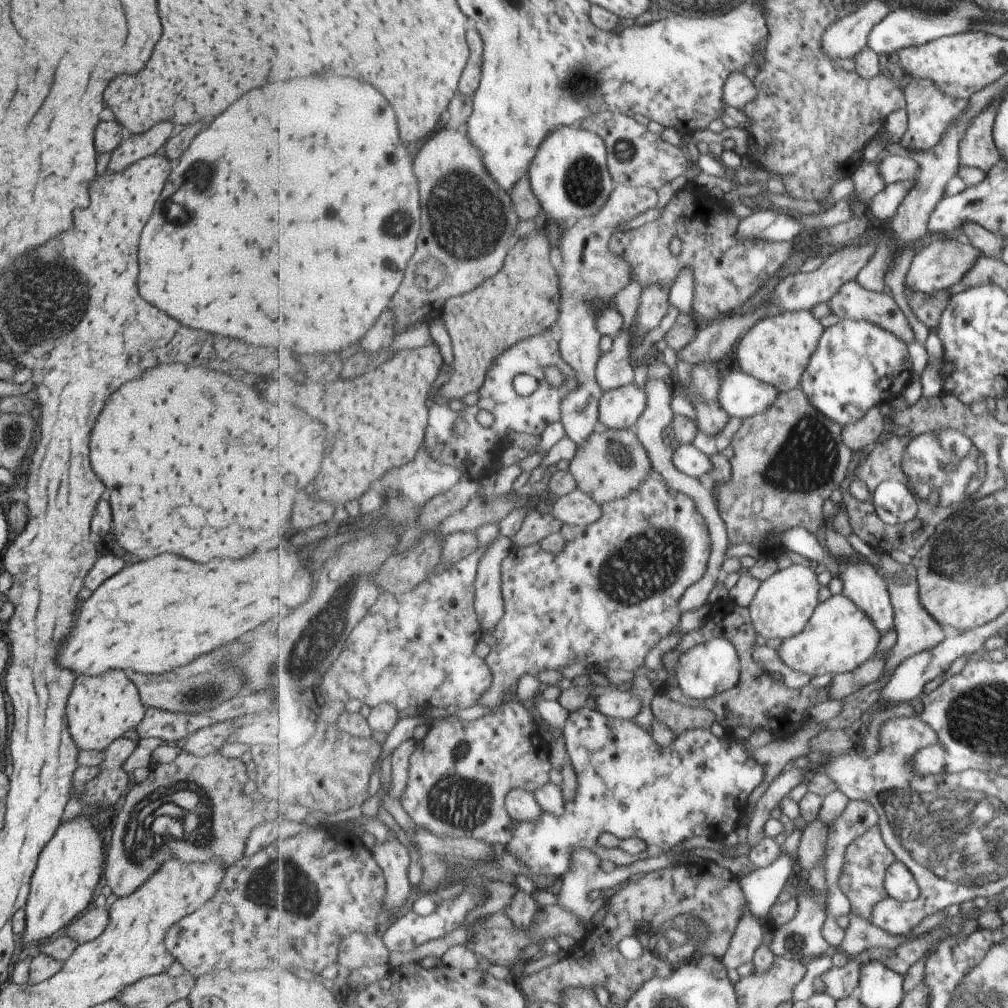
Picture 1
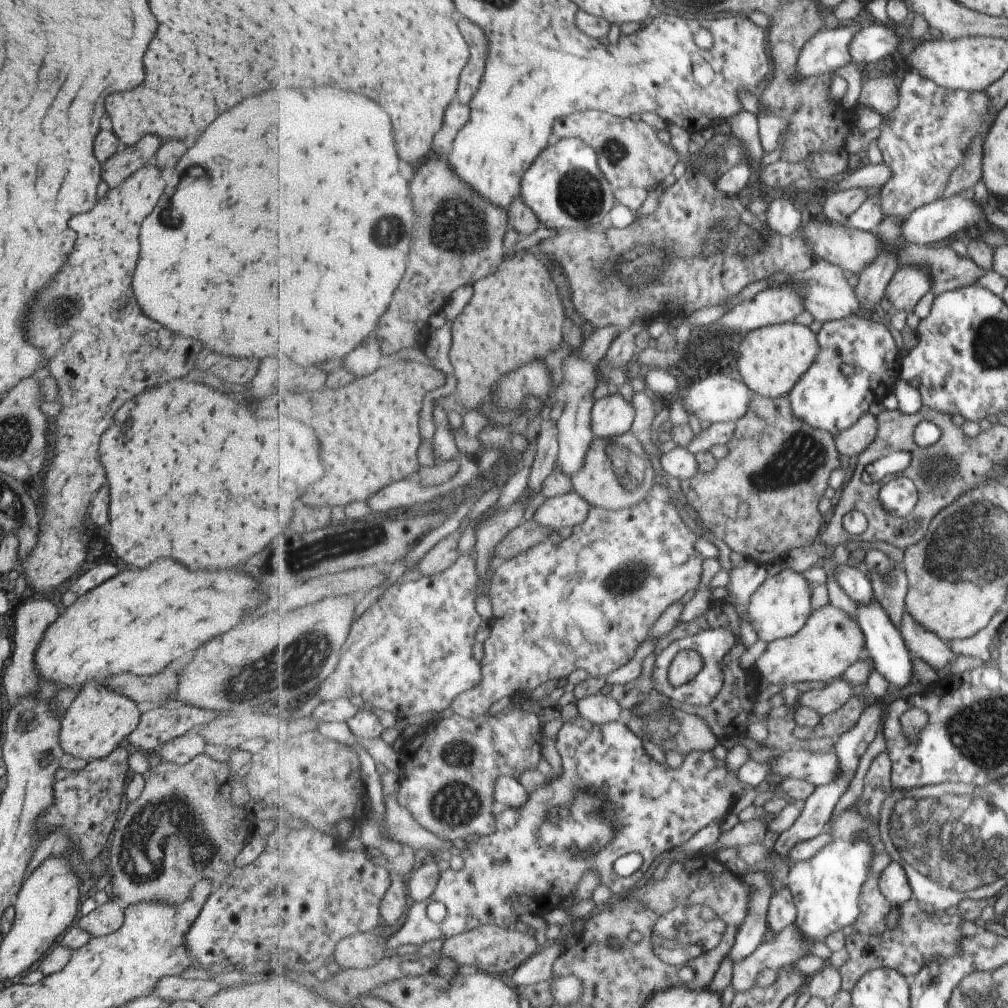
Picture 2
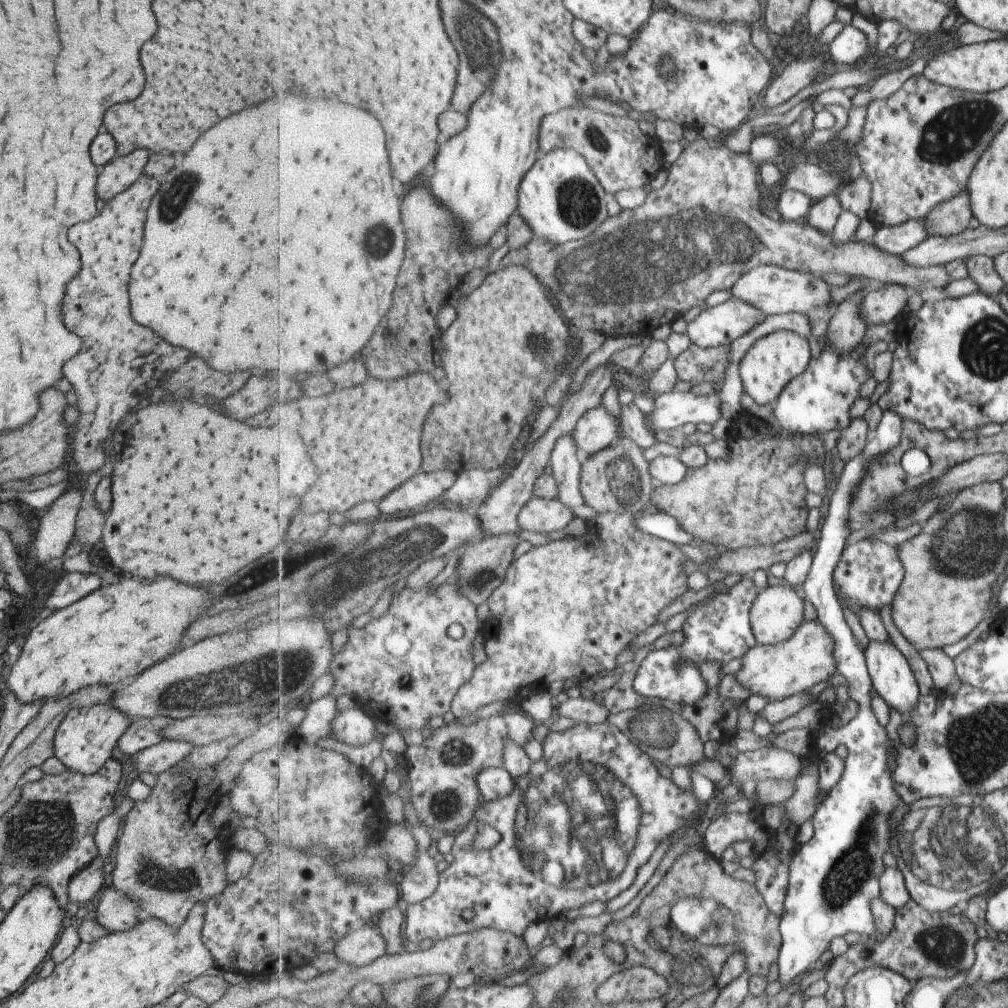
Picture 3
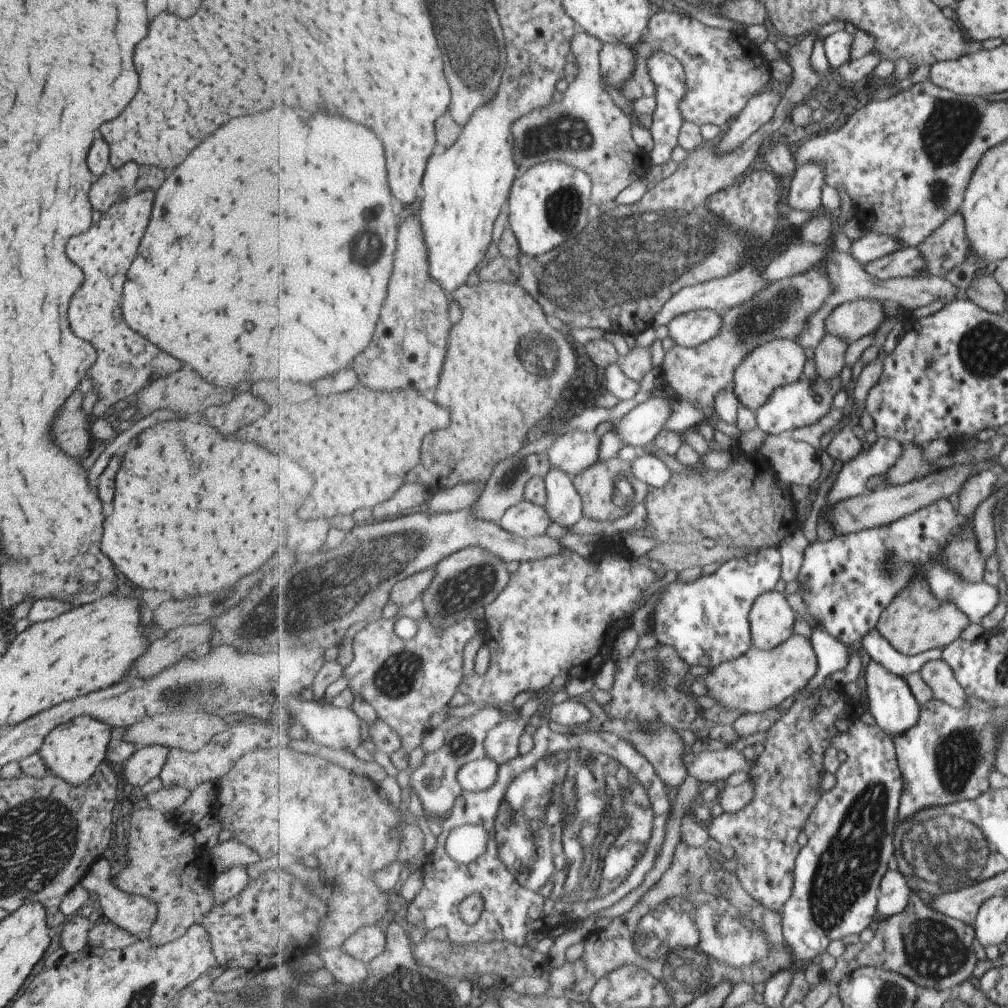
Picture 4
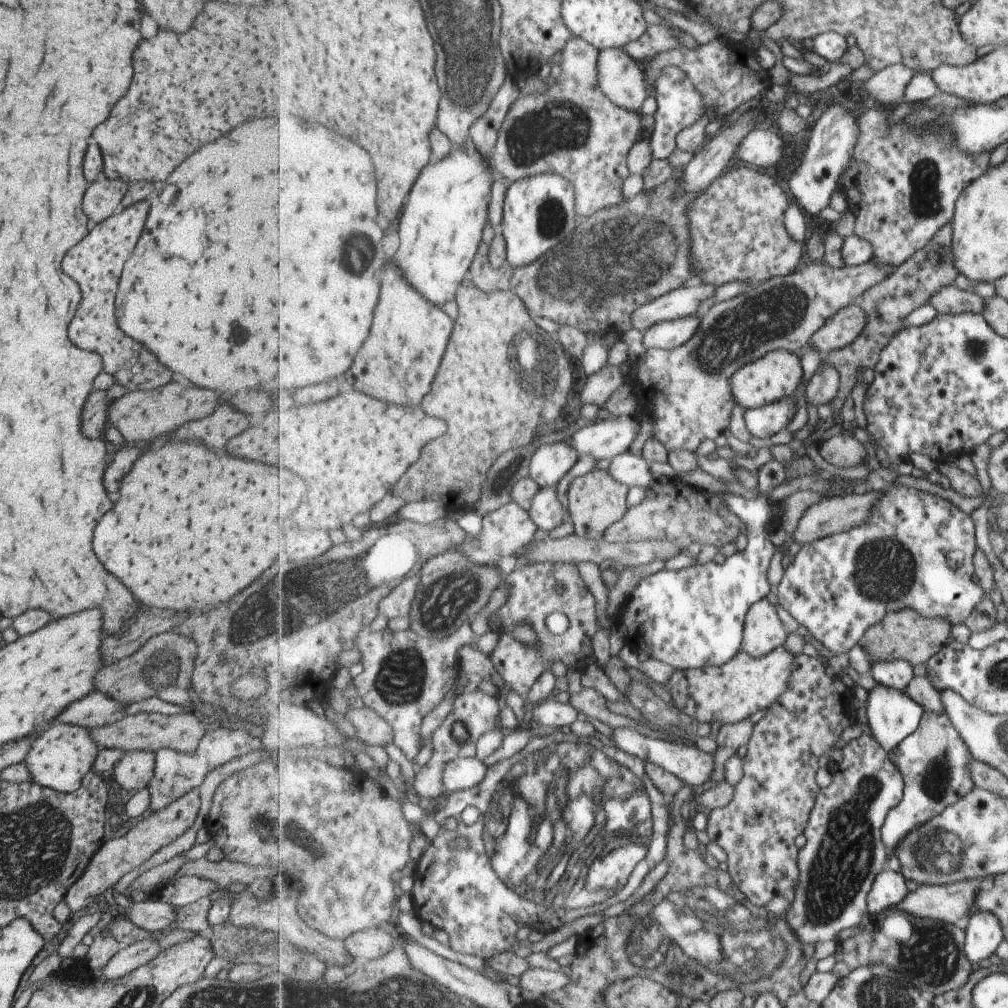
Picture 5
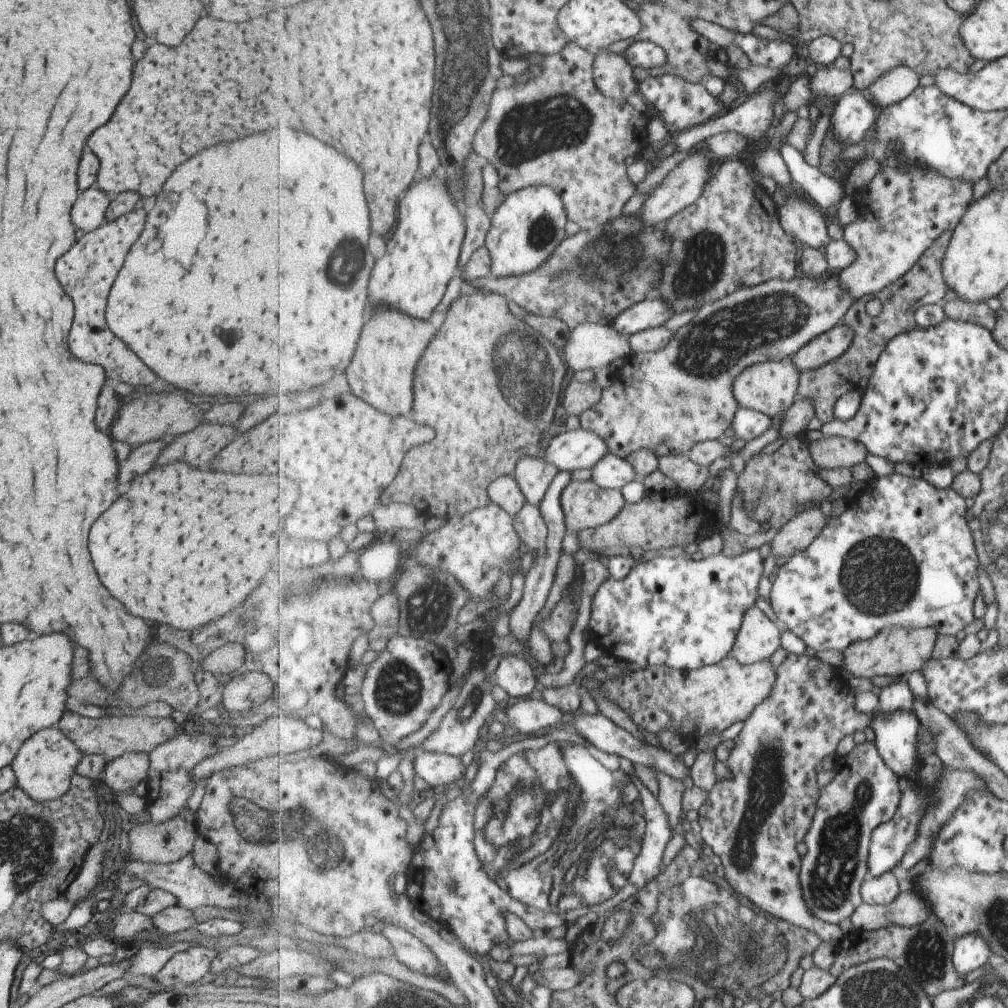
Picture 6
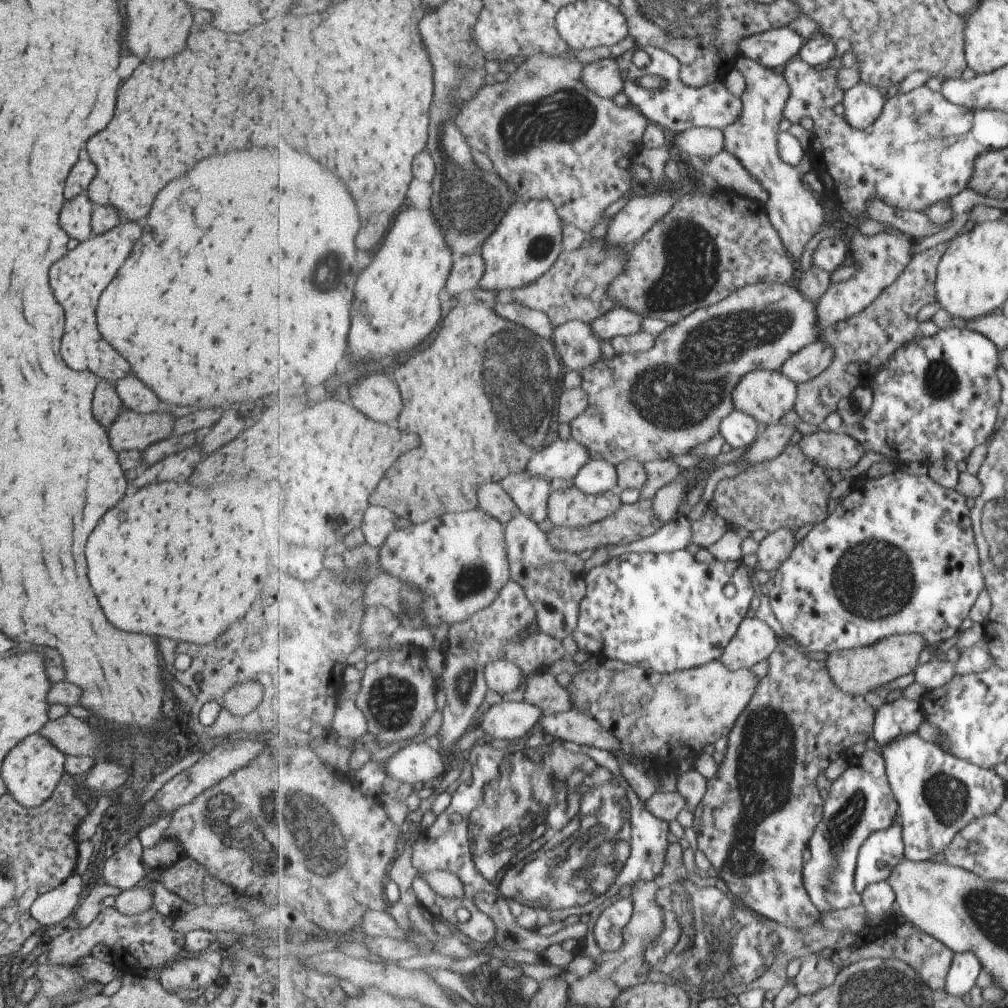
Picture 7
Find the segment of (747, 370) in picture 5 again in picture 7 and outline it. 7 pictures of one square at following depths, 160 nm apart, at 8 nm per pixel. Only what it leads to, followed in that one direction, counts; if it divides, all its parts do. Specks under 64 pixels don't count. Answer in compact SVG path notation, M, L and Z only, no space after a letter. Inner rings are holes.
M757 369L742 378L735 387L734 398L737 409L755 417L759 423L776 425L789 410L796 408L798 384L790 376L783 374L781 370Z

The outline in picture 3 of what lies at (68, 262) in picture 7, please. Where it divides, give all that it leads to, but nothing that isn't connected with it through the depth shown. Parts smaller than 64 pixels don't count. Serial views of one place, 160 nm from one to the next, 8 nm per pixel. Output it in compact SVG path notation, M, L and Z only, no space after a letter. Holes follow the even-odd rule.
M140 175L129 188L107 200L105 206L89 222L73 224L67 240L75 244L81 256L81 268L67 284L61 300L63 326L81 338L83 348L67 364L63 378L77 396L79 418L73 426L71 458L81 476L97 472L105 464L103 444L121 416L133 408L133 396L147 396L153 386L159 386L171 372L187 362L189 352L159 340L149 328L133 324L127 302L129 270L141 248L141 228L145 210L159 183L153 177Z

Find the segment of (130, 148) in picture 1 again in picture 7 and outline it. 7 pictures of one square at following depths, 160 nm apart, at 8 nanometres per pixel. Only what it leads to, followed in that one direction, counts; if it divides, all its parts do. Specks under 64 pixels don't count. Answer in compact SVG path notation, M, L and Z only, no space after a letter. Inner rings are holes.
M79 194L63 204L59 214L59 226L69 234L69 238L75 238L81 242L81 240L87 240L89 234L92 234L89 228L91 206L93 204L85 194Z

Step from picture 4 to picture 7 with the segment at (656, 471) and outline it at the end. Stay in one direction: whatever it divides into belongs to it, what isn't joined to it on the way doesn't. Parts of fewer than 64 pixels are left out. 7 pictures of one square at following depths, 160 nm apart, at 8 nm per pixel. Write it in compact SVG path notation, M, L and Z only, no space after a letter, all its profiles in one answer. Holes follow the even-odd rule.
M591 460L574 478L574 486L590 495L602 495L618 488L618 468L608 460Z

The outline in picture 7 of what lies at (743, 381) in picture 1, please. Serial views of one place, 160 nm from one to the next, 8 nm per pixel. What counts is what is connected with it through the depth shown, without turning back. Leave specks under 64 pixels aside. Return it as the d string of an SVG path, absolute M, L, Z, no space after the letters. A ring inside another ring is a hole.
M572 436L558 438L530 460L525 473L549 480L574 479L591 458L590 450L582 442L577 442Z

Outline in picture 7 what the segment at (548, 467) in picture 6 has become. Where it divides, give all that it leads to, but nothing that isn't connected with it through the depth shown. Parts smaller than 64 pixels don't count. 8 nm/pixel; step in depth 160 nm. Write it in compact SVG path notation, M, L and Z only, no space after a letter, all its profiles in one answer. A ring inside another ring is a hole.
M525 472L513 473L501 480L501 484L519 505L521 512L539 524L548 518L548 502L553 492L549 479L529 476Z

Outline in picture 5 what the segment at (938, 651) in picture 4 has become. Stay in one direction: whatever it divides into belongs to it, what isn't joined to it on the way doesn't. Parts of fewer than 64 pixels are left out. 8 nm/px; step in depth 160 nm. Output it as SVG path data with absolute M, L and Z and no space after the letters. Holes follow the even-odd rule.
M873 660L870 674L877 683L904 693L918 675L917 669L907 660L893 660L893 662L875 662Z

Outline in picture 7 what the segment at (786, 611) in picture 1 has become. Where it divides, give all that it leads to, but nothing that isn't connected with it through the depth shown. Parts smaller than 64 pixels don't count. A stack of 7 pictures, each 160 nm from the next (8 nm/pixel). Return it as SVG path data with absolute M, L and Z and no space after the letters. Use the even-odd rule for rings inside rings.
M746 618L731 640L721 660L734 671L752 669L778 650L780 640L775 630L759 618Z

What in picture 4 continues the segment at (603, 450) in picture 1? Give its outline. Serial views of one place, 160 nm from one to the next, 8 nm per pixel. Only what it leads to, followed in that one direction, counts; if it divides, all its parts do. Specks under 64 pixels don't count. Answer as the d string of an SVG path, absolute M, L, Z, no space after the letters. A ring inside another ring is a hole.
M611 457L573 477L574 485L582 496L585 517L593 520L623 520L628 512L635 512L635 504L645 503L651 486L631 476L632 464L631 461Z

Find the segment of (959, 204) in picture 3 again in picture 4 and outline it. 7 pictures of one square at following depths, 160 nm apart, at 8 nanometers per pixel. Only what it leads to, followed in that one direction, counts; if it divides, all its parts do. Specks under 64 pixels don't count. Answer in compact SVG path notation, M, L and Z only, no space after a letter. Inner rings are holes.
M959 212L951 215L937 231L929 235L919 246L926 258L926 268L921 275L940 277L963 262L968 250L964 220Z

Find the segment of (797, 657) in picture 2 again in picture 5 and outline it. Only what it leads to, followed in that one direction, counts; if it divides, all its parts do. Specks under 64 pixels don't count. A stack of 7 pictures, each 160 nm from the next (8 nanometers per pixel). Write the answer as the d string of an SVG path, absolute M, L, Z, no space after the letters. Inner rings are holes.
M785 645L763 658L747 656L747 652L740 651L735 659L722 666L711 665L691 671L678 669L664 687L671 694L674 706L698 722L719 722L721 726L735 724L769 709L779 700L790 684L794 663L795 656L787 652Z

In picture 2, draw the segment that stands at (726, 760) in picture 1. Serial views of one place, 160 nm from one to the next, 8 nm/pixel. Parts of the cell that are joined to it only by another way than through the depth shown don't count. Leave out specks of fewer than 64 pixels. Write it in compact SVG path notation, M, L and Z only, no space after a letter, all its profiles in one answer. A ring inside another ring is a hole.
M576 717L559 730L557 748L563 760L563 774L558 778L552 776L545 787L530 793L525 806L518 809L508 807L497 814L498 829L492 835L469 841L462 853L464 868L443 872L429 900L444 904L447 908L444 919L433 922L427 914L426 904L414 902L402 925L387 931L391 952L409 944L420 946L439 938L447 940L481 925L511 927L519 919L539 920L567 902L567 897L574 894L589 868L598 870L601 884L608 887L611 894L625 896L644 881L645 872L661 854L685 844L711 822L721 824L731 814L735 802L746 792L743 788L745 782L739 780L737 771L728 767L726 759L717 760L713 751L691 751L684 756L679 768L657 762L647 754L643 740L623 723L623 719L600 725L585 717ZM629 852L638 852L643 864L628 877L619 876L613 866L617 858Z

